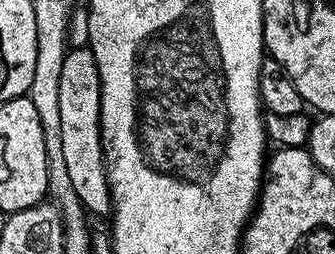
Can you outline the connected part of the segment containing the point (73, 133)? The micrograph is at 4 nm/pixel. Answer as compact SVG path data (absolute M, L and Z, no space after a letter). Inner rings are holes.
M70 46L63 57L63 69L59 78L59 110L60 128L62 129L63 154L66 162L63 175L69 178L69 187L73 190L72 198L81 203L90 216L108 216L111 211L109 197L109 179L105 175L105 151L101 147L101 82L99 81L99 65L95 65L95 57L89 46Z

